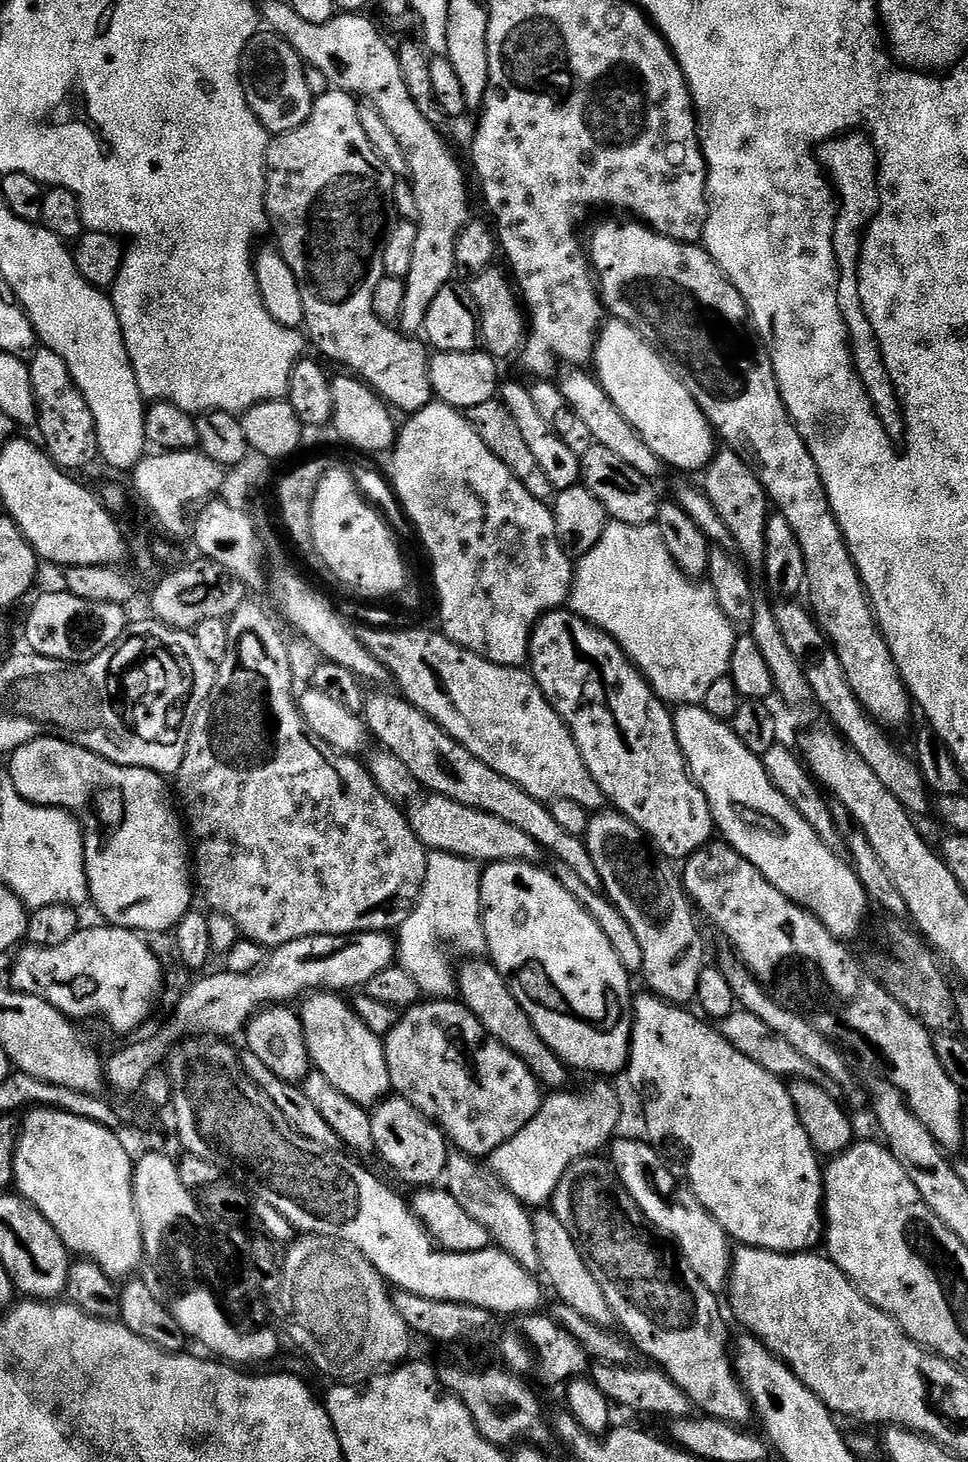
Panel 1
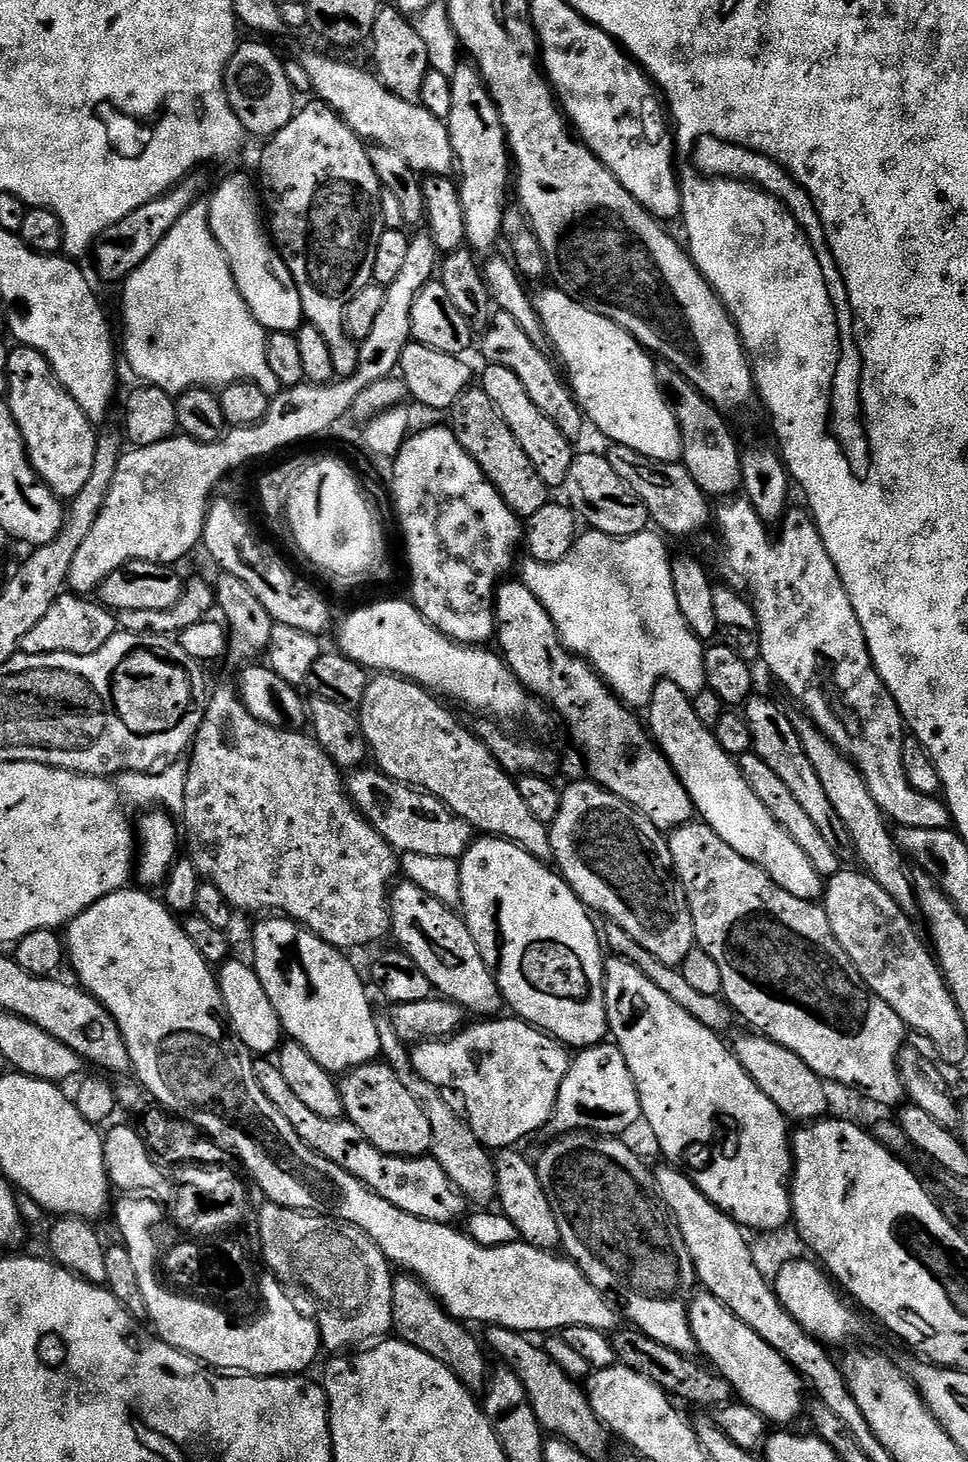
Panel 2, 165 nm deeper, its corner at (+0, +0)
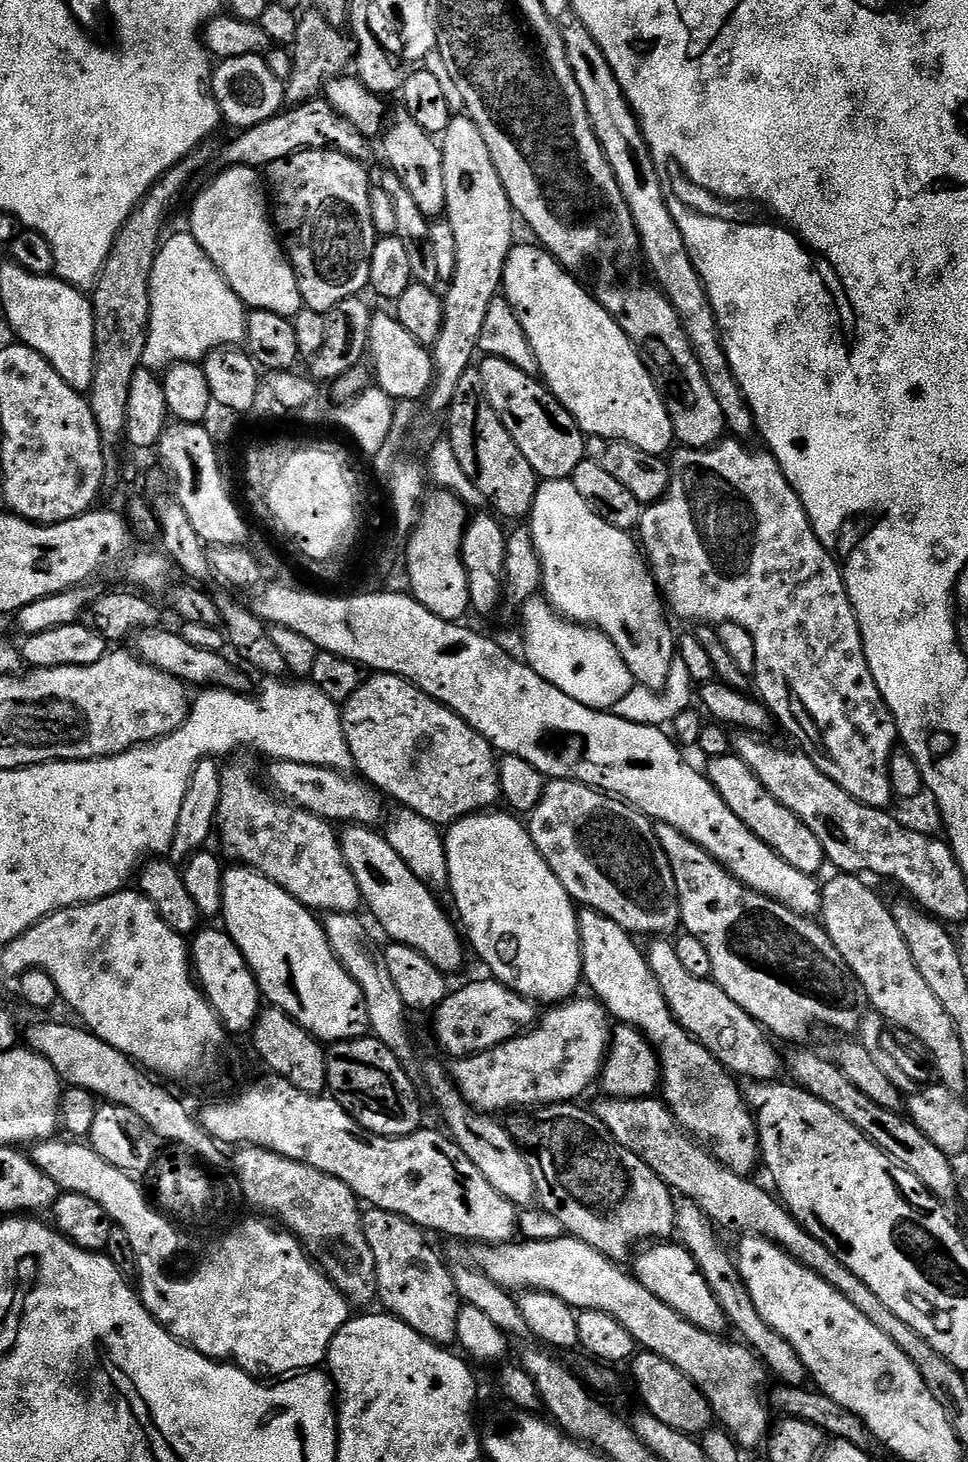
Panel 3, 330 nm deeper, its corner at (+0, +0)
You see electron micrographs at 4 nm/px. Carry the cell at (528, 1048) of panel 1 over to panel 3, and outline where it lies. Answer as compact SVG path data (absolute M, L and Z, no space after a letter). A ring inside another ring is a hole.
M368 826L345 827L339 833L338 841L342 858L350 870L350 874L354 876L354 882L360 891L363 907L365 909L368 907L369 914L380 923L381 930L388 935L387 939L391 943L405 944L418 950L423 956L430 958L430 962L434 962L434 966L440 972L453 974L452 972L458 971L464 964L464 950L460 946L462 938L458 933L457 925L455 923L452 925L448 921L447 916L432 897L435 896L433 891L413 874L410 866L406 866L406 862L402 862L402 858L398 858L398 854L390 846L390 842L386 842L379 831Z

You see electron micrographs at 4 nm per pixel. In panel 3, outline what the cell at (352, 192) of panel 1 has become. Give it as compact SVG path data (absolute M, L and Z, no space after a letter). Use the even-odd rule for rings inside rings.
M307 148L304 152L296 152L293 156L269 164L266 169L270 219L296 275L303 307L315 312L325 313L329 308L338 306L338 302L360 296L368 288L370 258L378 233L372 224L368 198L370 183L364 167L361 161L330 148Z

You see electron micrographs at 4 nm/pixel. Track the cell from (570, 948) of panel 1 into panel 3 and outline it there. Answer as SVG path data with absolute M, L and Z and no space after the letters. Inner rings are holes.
M489 810L483 814L473 814L465 816L464 819L456 821L455 825L449 827L446 832L446 859L448 862L448 886L447 891L452 892L452 900L456 903L456 912L460 915L459 923L462 925L463 935L472 943L472 948L476 951L476 956L489 968L491 979L497 980L500 984L505 984L510 990L514 990L519 996L533 1002L539 1002L544 1006L555 1006L571 997L576 987L582 984L582 965L580 963L580 935L578 933L578 914L574 909L574 901L569 896L568 891L558 882L558 878L550 870L550 866L540 856L540 852L534 846L532 835L527 827L520 824L515 815L507 811Z

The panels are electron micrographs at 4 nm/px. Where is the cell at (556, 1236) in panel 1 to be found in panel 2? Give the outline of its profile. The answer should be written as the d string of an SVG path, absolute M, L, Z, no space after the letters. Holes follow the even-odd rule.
M500 1150L494 1156L499 1211L514 1222L523 1243L540 1248L543 1252L559 1249L560 1231L558 1218L554 1218L554 1206L550 1206L550 1198L546 1198L546 1190L542 1190L535 1163L516 1151L520 1150Z

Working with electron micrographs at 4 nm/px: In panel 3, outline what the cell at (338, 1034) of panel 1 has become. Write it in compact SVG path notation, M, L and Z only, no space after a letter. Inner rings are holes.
M228 866L223 869L220 878L220 916L223 931L227 932L228 937L238 946L238 950L242 954L242 958L247 962L248 968L254 974L256 984L260 988L260 995L273 1008L280 1008L294 1022L298 1022L298 1026L302 1026L311 1036L316 1037L321 1042L335 1042L337 1040L356 1040L360 1036L369 1035L368 1012L362 1003L360 995L360 987L353 982L346 974L344 967L336 960L336 955L332 952L332 948L328 945L328 939L324 937L324 930L321 921L304 905L300 904L290 894L286 894L286 890L282 890L282 886L278 886L274 882L270 882L270 878L266 878L260 872L254 872L250 868L243 866Z

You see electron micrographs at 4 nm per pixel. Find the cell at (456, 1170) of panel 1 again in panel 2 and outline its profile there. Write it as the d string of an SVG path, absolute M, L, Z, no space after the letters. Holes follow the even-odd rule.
M377 1019L378 1038L380 1039L380 1056L383 1063L389 1064L402 1078L402 1086L414 1094L414 1098L422 1106L426 1118L430 1118L430 1130L432 1131L432 1151L430 1155L436 1159L438 1166L446 1170L446 1178L456 1187L456 1191L461 1193L469 1205L488 1206L497 1199L496 1194L496 1163L494 1156L489 1149L484 1147L482 1141L470 1130L468 1121L464 1119L459 1111L452 1109L452 1104L447 1100L441 1089L435 1088L426 1078L422 1078L412 1070L412 1054L409 1045L405 1044L402 1038L394 1032L391 1019Z

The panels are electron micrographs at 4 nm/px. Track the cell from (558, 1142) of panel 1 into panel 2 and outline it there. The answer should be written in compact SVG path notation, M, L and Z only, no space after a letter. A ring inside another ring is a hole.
M601 1042L579 1049L571 1057L568 1073L558 1090L550 1121L553 1133L591 1132L597 1136L620 1138L641 1120L638 1090L630 1066L626 1066L626 1058L622 1058L622 1050L615 1042Z

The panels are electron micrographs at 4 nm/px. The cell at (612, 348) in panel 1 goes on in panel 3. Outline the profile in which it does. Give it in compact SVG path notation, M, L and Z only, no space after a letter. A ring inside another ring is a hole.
M517 243L508 252L504 262L502 296L521 324L532 352L531 359L540 367L539 379L552 397L571 414L581 432L607 440L623 440L646 454L663 457L673 447L674 437L662 393L654 386L646 366L642 366L626 334L622 334L614 318L596 301L595 295L589 289L587 292L572 277L575 275L563 268L544 247L532 244Z

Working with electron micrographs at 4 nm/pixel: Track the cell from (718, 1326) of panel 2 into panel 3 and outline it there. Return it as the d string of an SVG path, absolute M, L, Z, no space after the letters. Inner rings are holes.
M656 1242L651 1246L645 1247L640 1257L637 1255L636 1269L634 1275L650 1294L654 1294L666 1306L670 1306L682 1318L686 1318L694 1326L698 1326L706 1332L715 1334L723 1333L726 1328L724 1311L714 1298L708 1283L698 1271L696 1264L692 1261L692 1256L679 1243Z

